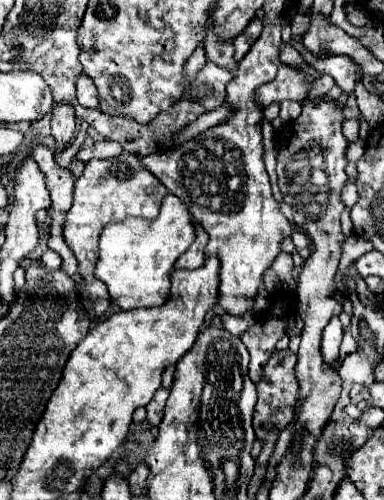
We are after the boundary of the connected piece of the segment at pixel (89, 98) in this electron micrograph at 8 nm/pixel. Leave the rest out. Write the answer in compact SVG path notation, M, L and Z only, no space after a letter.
M80 74L80 78L76 80L76 98L86 108L98 108L98 90L90 76Z

